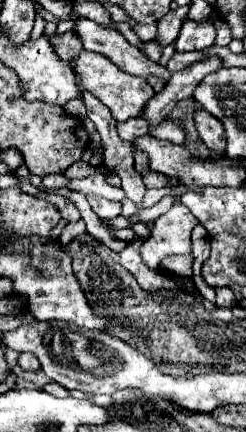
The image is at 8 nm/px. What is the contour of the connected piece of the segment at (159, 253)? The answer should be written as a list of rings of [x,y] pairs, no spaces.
[[[175,203],[155,221],[149,239],[141,245],[141,259],[155,269],[167,255],[191,253],[191,232],[197,223],[199,221],[186,206]]]

